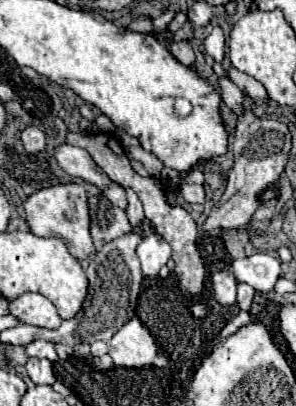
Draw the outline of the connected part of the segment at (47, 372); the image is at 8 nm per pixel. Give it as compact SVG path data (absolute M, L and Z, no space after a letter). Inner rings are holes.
M29 358L27 364L27 374L35 384L53 384L55 376L53 376L53 366L49 360L45 358Z

